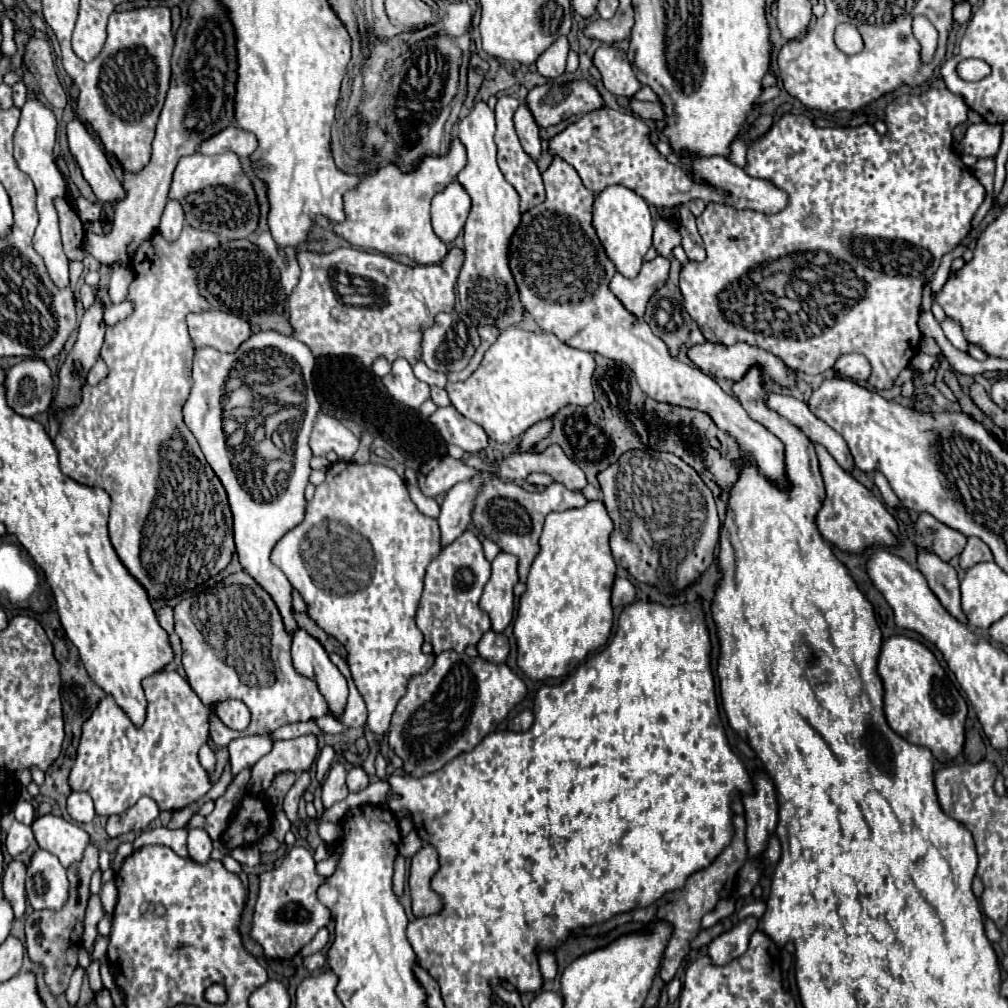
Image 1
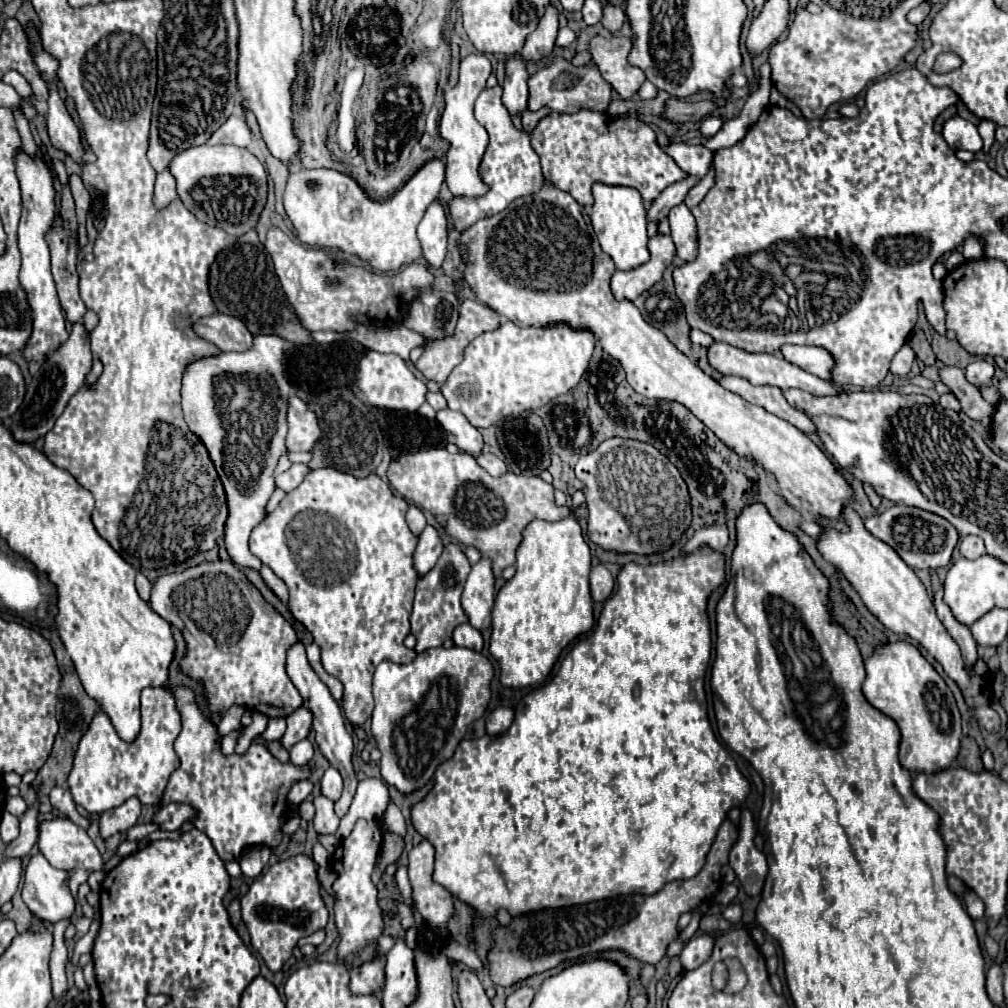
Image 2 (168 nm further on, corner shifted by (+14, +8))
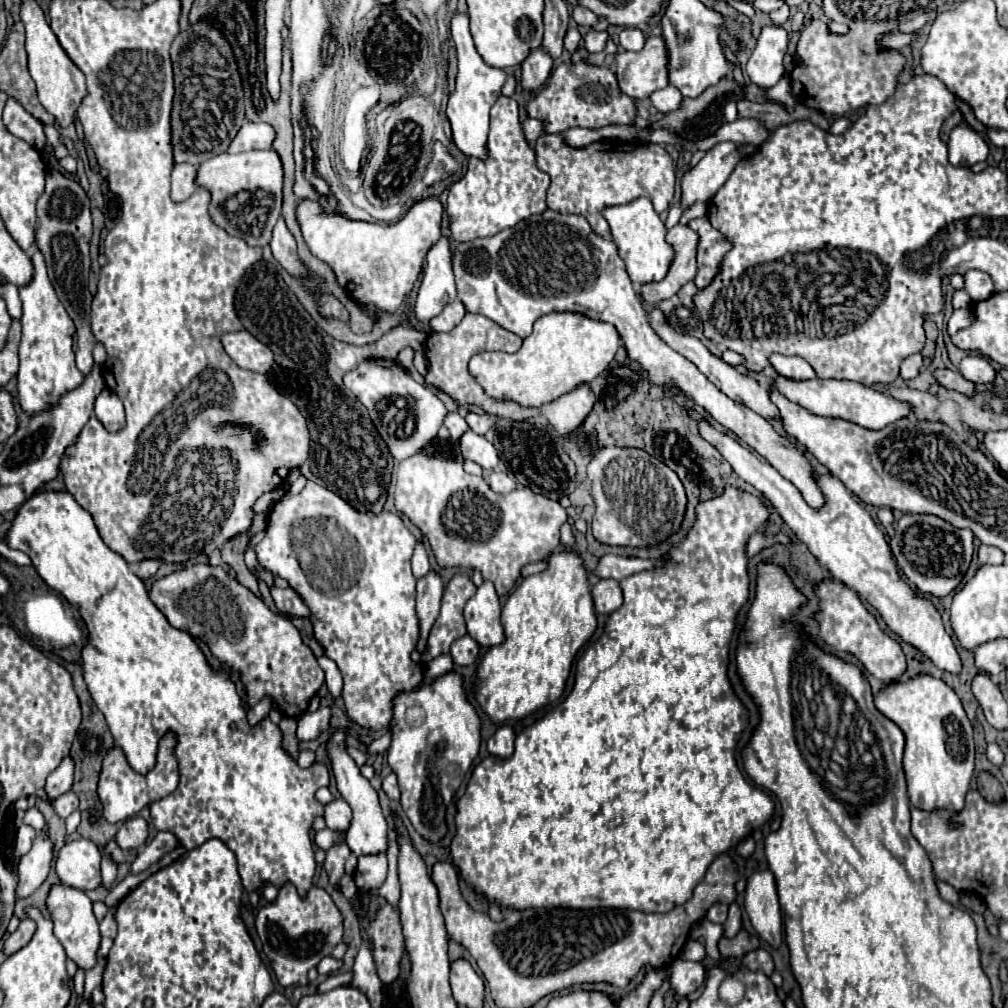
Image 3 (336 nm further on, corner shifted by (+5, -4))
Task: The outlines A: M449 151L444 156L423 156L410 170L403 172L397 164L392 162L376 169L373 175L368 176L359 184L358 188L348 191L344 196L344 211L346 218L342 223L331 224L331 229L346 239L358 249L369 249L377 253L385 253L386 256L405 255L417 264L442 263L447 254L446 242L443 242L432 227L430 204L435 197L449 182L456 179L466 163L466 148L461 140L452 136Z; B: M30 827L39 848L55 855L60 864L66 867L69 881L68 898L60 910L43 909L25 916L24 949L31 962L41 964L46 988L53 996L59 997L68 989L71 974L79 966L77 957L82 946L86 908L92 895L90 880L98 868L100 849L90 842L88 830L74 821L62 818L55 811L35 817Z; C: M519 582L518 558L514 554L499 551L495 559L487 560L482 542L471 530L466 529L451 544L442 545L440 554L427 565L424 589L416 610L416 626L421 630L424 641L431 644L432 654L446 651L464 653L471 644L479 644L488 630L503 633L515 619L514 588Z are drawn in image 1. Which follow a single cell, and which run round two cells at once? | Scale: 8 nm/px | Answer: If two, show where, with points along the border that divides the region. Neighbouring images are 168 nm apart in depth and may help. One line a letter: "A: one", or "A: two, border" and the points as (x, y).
A: one
B: two, border (90, 843), (83, 849), (81, 857), (66, 867)
C: two, border (491, 561), (490, 576), (484, 585), (478, 602), (478, 605), (488, 616), (491, 628)

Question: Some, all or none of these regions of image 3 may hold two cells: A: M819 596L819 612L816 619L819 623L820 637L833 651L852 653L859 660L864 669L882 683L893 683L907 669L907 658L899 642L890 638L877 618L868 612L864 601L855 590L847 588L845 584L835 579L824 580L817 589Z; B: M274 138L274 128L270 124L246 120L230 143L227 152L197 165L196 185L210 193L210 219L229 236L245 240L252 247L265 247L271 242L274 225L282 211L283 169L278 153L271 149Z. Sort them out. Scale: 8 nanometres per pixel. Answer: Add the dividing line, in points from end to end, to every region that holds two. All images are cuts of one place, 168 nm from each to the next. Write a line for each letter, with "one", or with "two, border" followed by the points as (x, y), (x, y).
A: one
B: two, border (270, 149), (250, 149), (237, 153), (226, 152)

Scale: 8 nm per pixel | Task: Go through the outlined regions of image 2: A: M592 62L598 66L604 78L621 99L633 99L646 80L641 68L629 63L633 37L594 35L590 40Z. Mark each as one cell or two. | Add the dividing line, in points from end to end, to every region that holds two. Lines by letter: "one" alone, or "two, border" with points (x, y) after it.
A: one

